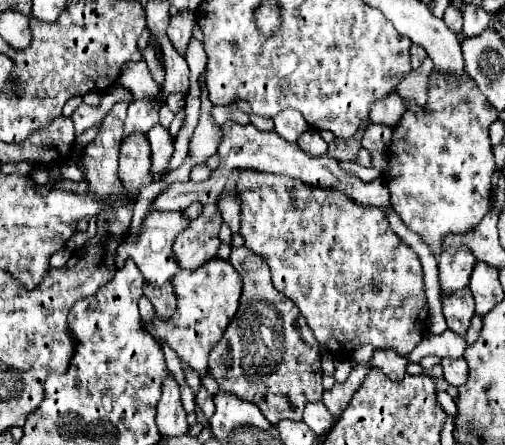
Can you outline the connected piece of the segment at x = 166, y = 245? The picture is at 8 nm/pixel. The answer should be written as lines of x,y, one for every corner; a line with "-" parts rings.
150,212
144,220
144,228
140,230
140,234
128,242
128,252
130,258
136,262
136,266
140,268
140,272
144,274
146,282
154,284
154,286
162,286
168,280
172,280
172,276
180,270
180,266
174,262
174,254
172,254
172,244
178,232
182,232
190,222
180,214
180,212

